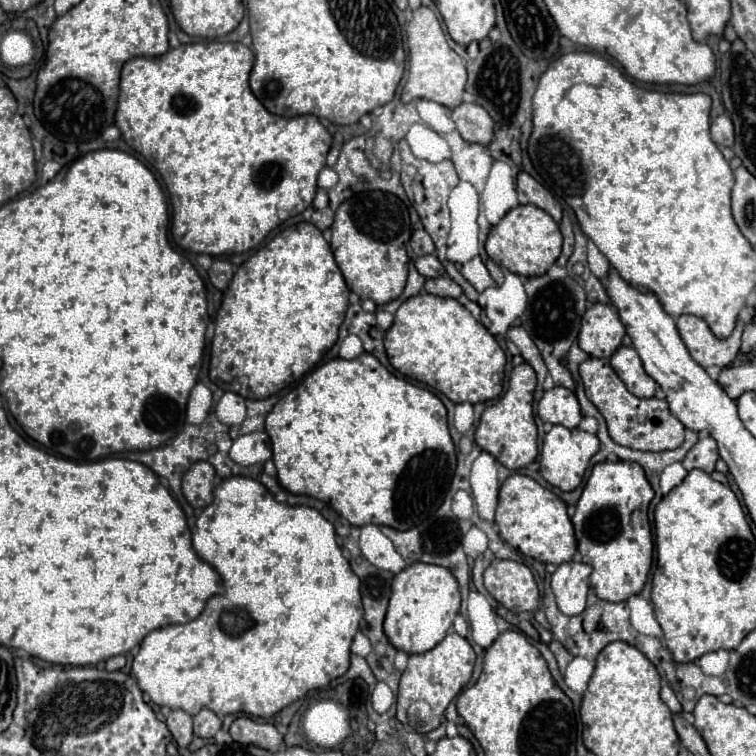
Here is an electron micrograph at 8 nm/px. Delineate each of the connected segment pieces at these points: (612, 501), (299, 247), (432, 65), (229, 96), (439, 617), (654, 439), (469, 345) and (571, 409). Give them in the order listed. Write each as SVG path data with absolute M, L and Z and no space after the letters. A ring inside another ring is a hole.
M602 461L592 467L586 487L576 503L572 517L574 533L578 539L578 551L584 563L592 565L592 587L604 601L626 601L638 595L648 579L652 565L652 531L648 523L648 505L654 491L638 463L630 461Z
M298 223L298 225L284 229L278 237L274 237L270 243L266 243L262 249L258 249L248 261L244 261L238 267L238 271L234 273L234 277L228 285L228 291L225 292L222 305L220 305L218 315L216 315L216 331L214 331L214 339L211 341L210 379L216 385L224 385L224 389L226 389L226 383L228 383L230 391L240 393L246 399L266 399L268 395L278 393L282 387L302 379L322 359L322 353L328 351L336 343L338 327L342 325L346 309L348 309L348 295L350 295L350 289L346 287L346 281L344 281L344 277L342 277L342 273L340 273L340 269L334 261L332 249L330 249L328 241L322 237L320 229L312 223Z
M418 7L406 27L408 33L408 81L402 91L402 101L410 103L414 99L430 99L440 105L444 105L450 113L450 109L458 107L462 103L462 93L466 85L466 65L460 55L456 55L442 31L440 21L436 19L434 11L428 7Z
M198 41L190 45L180 45L178 49L170 49L162 57L134 57L122 67L122 81L120 81L120 97L116 109L116 127L120 129L124 141L138 151L150 167L160 173L161 181L166 189L171 212L171 235L176 245L184 251L200 251L212 257L229 256L236 253L246 253L260 245L260 241L272 230L284 223L290 217L302 213L314 199L316 193L316 179L320 169L326 165L326 155L330 149L328 131L314 115L298 115L298 117L278 117L264 109L264 105L254 97L248 85L248 75L254 65L254 53L250 47L242 43L222 43L222 41Z
M412 563L392 579L392 595L384 619L384 633L396 649L410 653L426 653L436 647L452 627L460 611L458 581L446 567Z
M590 357L580 365L580 377L586 389L586 397L602 413L608 425L608 433L618 445L640 451L670 451L684 443L684 425L670 413L666 401L658 397L640 399L632 395L606 361Z
M414 295L394 313L392 327L384 337L392 367L432 389L444 393L452 403L484 403L502 393L505 351L472 313L456 299L436 295Z
M554 387L544 393L538 403L538 415L542 421L548 421L552 425L564 425L568 429L578 427L578 423L582 421L576 395L564 387Z

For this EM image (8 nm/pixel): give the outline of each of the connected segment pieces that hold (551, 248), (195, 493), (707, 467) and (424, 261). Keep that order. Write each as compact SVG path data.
M518 205L516 209L508 211L500 219L500 223L490 231L486 239L486 253L494 263L506 267L516 275L538 277L544 275L560 257L562 233L546 211L534 205Z
M206 461L194 463L184 479L182 479L182 493L192 507L208 507L212 503L212 489L214 489L214 467Z
M704 435L690 451L688 455L684 457L682 465L686 471L692 471L692 469L702 469L706 473L712 473L714 471L714 465L718 461L718 449L716 449L716 441L708 435Z
M422 255L416 259L416 269L422 277L440 277L444 275L444 267L436 255Z

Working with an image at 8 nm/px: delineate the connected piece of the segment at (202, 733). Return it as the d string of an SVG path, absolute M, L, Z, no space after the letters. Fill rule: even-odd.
M206 707L200 709L200 713L194 715L194 735L198 735L198 737L210 739L210 737L216 735L216 731L220 727L222 727L222 719Z

